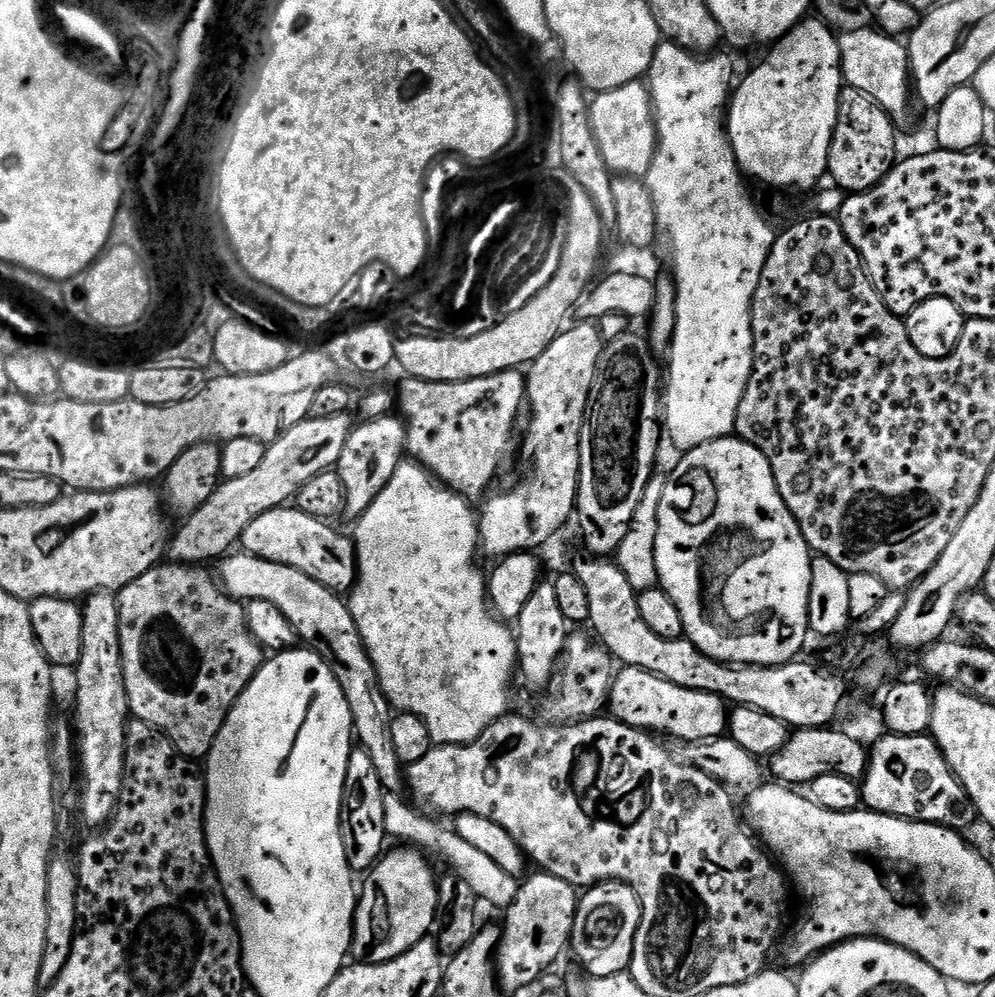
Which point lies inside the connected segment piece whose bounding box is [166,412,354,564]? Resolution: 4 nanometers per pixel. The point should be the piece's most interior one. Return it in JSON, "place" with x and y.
{"place":[313,446]}

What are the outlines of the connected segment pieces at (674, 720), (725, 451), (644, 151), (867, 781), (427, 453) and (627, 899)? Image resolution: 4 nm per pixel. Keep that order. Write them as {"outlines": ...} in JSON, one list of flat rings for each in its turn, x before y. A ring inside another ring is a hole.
{"outlines":[[[627,666,613,675,607,707,611,715,626,726,642,728,649,734,665,732,676,740,684,740,685,745,721,739,727,733,730,715,729,705,714,694,686,690,682,686,674,686,674,682,666,682,666,678]],[[735,435,723,436,709,444,698,446,692,452,683,453,672,473,667,473,667,484,662,492,659,521,659,587,665,589,670,598,684,613,684,636,692,643,699,644,700,649,710,658,725,662,757,664,758,666,778,666,797,659,804,648,804,632,806,633,806,605,810,602,810,574,812,573,813,553,804,542,802,530,796,519,788,515,786,502,778,494,778,486,772,482,770,462,764,460,762,453,754,446,737,438]],[[635,80,609,92,595,93,590,107,594,138,608,169,622,176,647,177,656,153,656,117,647,83]],[[884,734,884,737,877,742,876,745,871,745,870,755,868,758,868,769,862,781,862,804,869,812,881,812,887,816,901,816,903,820,921,820,927,824,941,824,944,828,955,828,957,830,965,830,972,824,972,820,977,819,976,809,972,807,972,799,966,794,966,790,962,786,962,782,950,770,950,766,946,762,946,758,942,754,942,750,938,747,931,735,925,734,923,736,894,736,891,734]],[[520,370,470,378,466,382,404,378,398,385,398,412,408,429,407,455,459,496,483,497,504,463,515,452,517,455,516,415,520,408,522,412,525,400,526,376]],[[618,880,593,884,585,892,576,905,570,952,580,959,589,977,610,980,612,974,628,972,632,967,634,946,641,935,640,900,630,885]]]}

